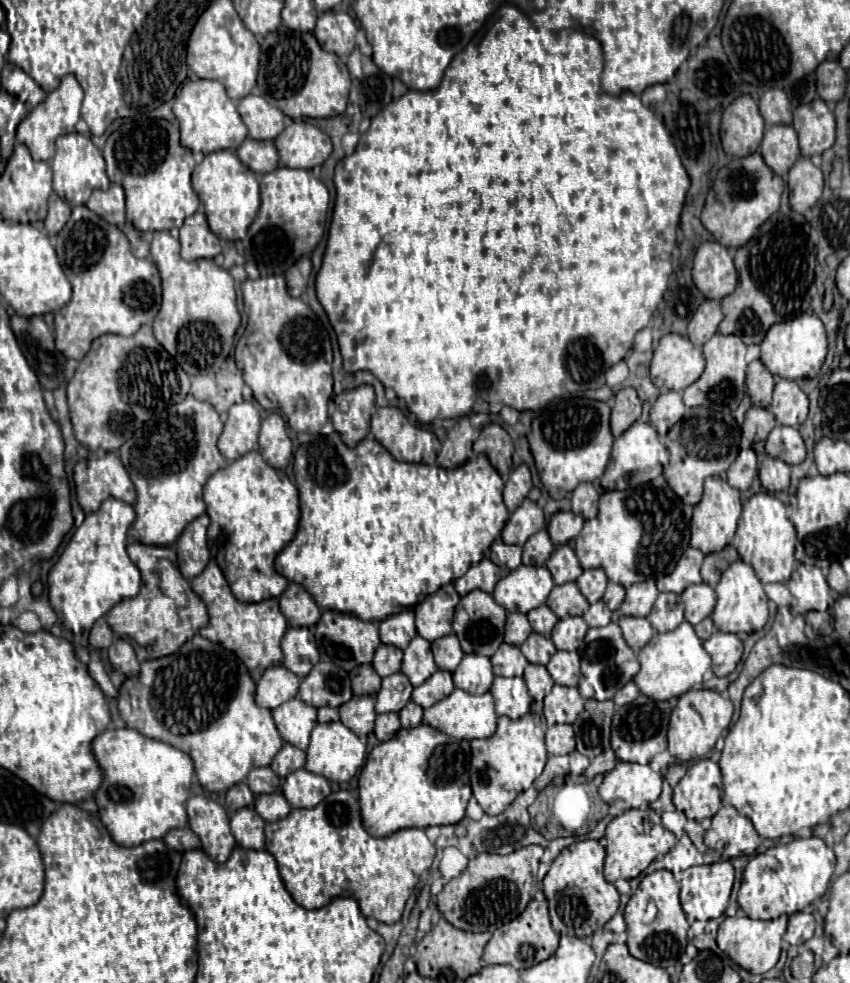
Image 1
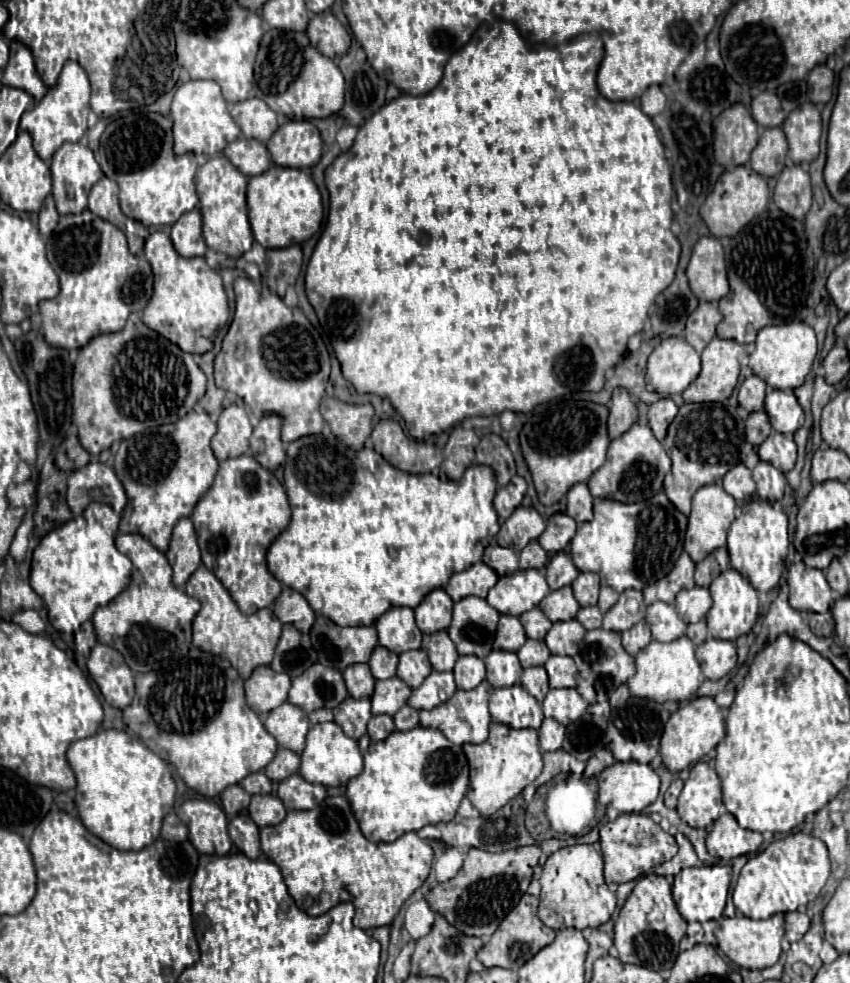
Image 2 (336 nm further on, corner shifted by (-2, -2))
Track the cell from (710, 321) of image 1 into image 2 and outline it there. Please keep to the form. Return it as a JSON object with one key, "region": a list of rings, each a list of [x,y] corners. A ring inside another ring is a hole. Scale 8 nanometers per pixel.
{"region":[[[700,302],[686,322],[686,342],[692,344],[696,352],[702,352],[716,336],[716,326],[720,320],[722,314],[718,310],[718,302]]]}

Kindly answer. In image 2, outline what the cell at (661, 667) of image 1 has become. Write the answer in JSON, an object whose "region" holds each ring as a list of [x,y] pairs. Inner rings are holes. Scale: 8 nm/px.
{"region":[[[680,636],[672,642],[652,640],[642,652],[636,654],[636,674],[626,682],[632,696],[648,698],[654,702],[684,702],[696,696],[702,684],[702,668],[694,656],[694,644],[688,636]]]}

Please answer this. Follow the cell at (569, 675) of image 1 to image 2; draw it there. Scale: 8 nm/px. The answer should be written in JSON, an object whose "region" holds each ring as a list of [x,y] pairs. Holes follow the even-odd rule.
{"region":[[[550,656],[544,664],[550,688],[574,688],[578,684],[578,668],[570,656]]]}

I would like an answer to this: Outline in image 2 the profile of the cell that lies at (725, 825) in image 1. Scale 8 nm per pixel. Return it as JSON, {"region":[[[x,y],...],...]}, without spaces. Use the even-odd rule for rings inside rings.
{"region":[[[730,812],[722,814],[706,838],[706,848],[712,856],[722,860],[732,860],[742,854],[754,854],[762,846],[762,834],[754,830],[744,830],[738,826]]]}

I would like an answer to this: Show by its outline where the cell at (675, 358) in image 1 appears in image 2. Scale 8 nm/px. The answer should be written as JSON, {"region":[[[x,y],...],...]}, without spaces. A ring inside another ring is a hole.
{"region":[[[678,336],[662,340],[648,358],[646,384],[660,396],[682,394],[700,374],[700,354]]]}

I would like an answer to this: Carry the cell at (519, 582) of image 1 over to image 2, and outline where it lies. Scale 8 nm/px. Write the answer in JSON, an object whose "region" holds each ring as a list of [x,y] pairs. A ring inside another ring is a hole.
{"region":[[[518,570],[510,576],[502,576],[498,584],[488,592],[488,604],[500,614],[520,616],[536,608],[550,592],[546,578],[540,570]]]}

